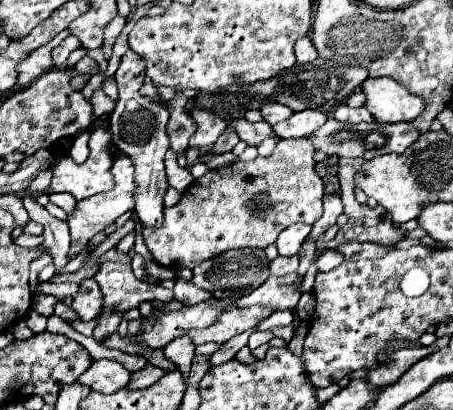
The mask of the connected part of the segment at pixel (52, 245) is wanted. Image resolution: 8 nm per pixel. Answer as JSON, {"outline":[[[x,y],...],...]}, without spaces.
{"outline":[[[21,195],[21,199],[23,199],[23,207],[27,209],[29,217],[45,227],[45,235],[43,235],[45,243],[43,243],[43,247],[47,247],[47,251],[51,253],[55,269],[57,271],[63,269],[67,265],[67,251],[69,251],[69,245],[71,245],[67,223],[55,219],[45,207],[41,207],[35,201],[33,195]]]}

